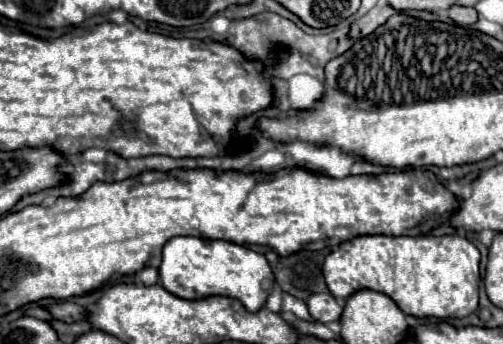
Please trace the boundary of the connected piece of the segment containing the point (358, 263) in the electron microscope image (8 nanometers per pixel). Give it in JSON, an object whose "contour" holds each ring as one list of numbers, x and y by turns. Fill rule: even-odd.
{"contour":[[459,234,449,236,359,236,325,258,323,276,337,300,369,288,387,294,415,318,465,318,477,310,479,250]]}

